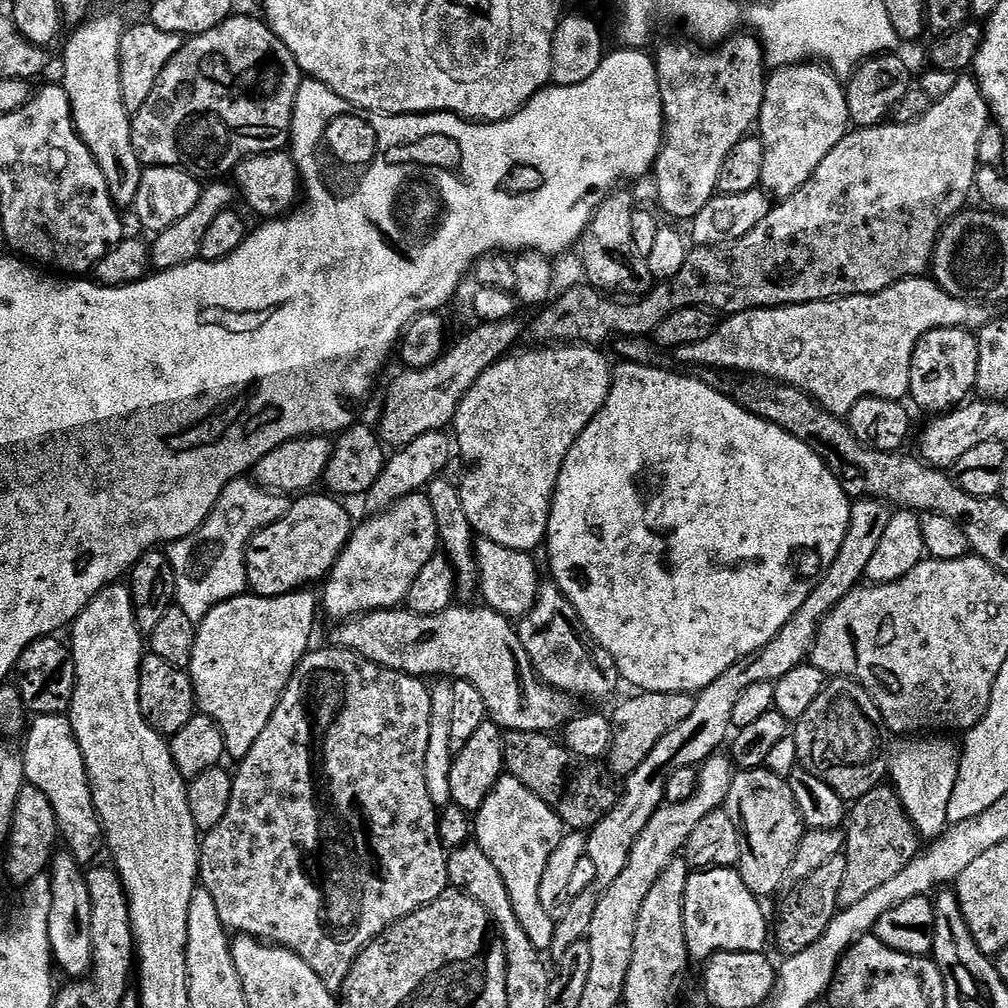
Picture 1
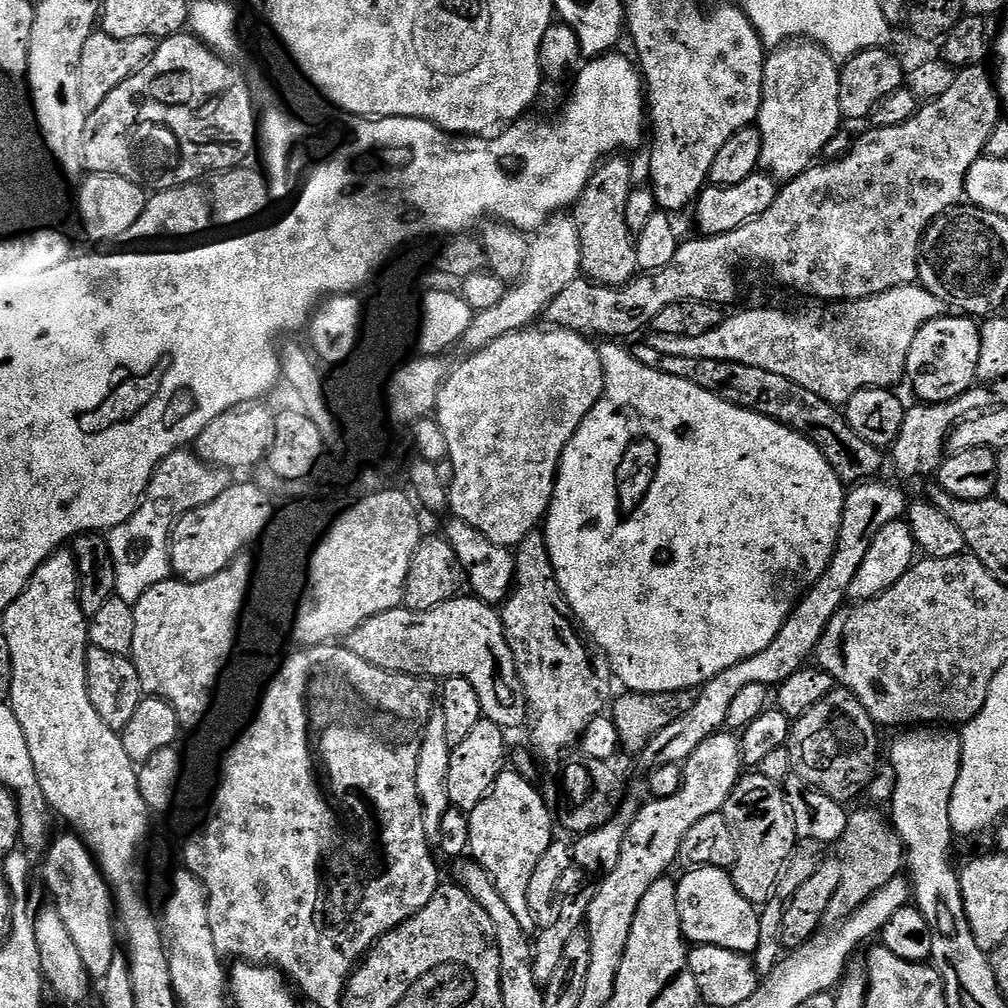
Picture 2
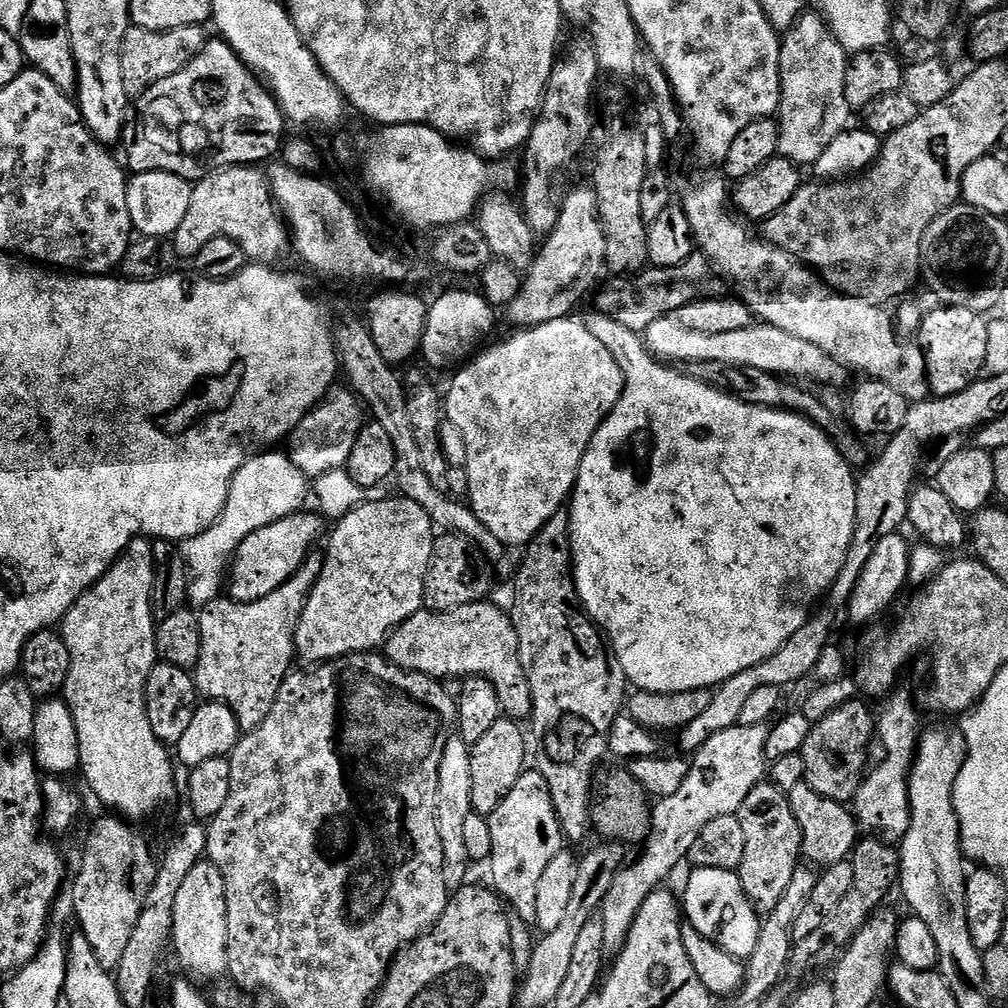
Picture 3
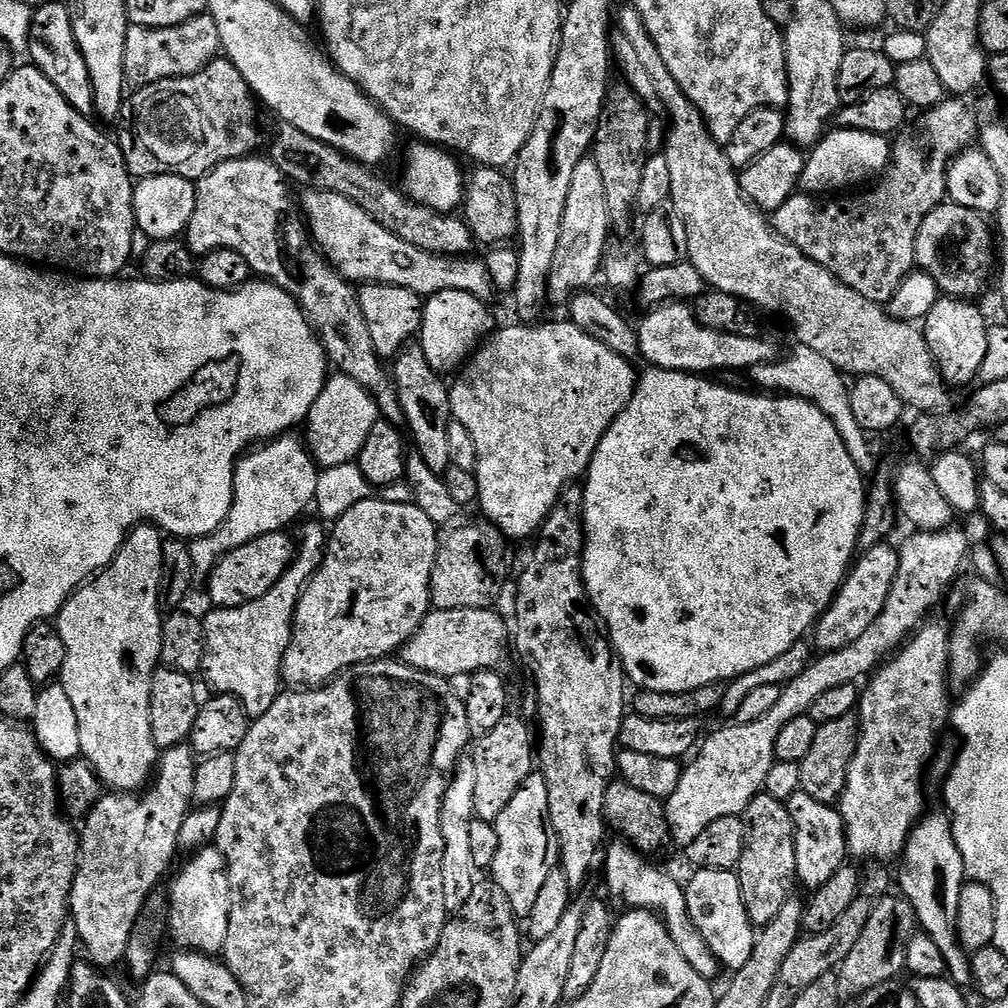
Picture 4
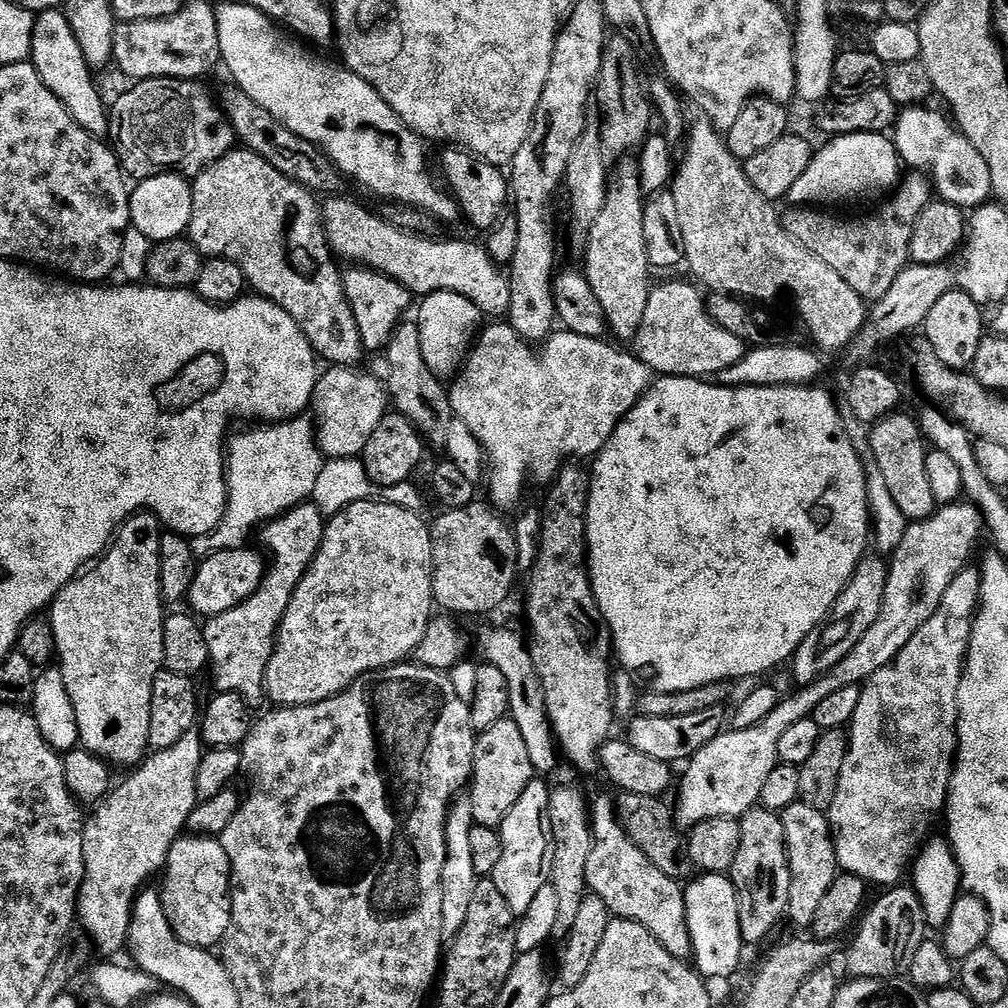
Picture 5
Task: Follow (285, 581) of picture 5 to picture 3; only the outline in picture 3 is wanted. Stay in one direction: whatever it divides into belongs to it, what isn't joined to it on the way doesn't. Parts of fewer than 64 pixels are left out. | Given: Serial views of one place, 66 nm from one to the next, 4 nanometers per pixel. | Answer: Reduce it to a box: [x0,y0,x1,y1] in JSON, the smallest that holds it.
[194,550,324,733]

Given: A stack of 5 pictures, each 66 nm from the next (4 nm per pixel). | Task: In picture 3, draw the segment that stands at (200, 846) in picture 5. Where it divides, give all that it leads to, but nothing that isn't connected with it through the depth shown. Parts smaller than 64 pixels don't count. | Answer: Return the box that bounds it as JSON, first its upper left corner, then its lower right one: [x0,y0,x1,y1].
[170,860,228,980]

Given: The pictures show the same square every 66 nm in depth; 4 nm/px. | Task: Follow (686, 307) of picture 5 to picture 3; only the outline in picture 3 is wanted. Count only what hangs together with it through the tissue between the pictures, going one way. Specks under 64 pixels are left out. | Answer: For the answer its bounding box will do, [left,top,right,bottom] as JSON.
[642,316,846,384]

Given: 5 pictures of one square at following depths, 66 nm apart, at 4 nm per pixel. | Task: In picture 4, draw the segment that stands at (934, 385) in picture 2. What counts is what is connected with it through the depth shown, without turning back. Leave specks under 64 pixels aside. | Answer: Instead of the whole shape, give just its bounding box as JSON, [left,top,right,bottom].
[922,296,989,386]

